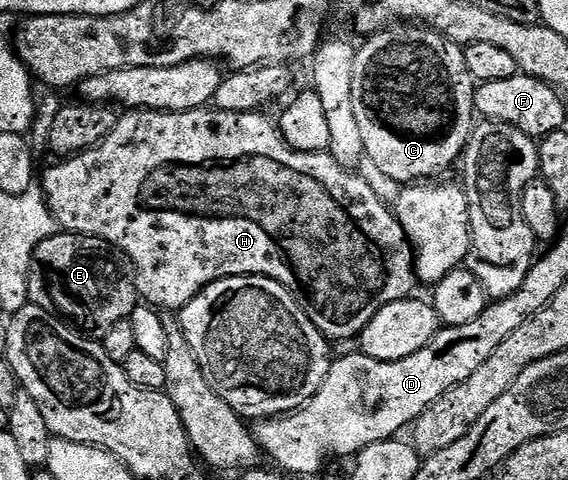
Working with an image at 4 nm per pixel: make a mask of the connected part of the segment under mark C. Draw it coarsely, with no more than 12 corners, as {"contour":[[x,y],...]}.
{"contour":[[404,22],[356,48],[364,156],[399,186],[459,161],[464,48]]}

